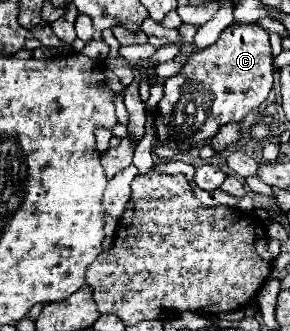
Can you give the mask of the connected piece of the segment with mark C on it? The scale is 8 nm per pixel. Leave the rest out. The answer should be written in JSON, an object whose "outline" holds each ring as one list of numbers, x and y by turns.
{"outline":[[257,24,229,26,213,46,193,54,179,74,165,80,165,94,159,102,159,112,177,140,203,144,213,138,223,124,243,120,267,98,271,86,273,66,267,30]]}

